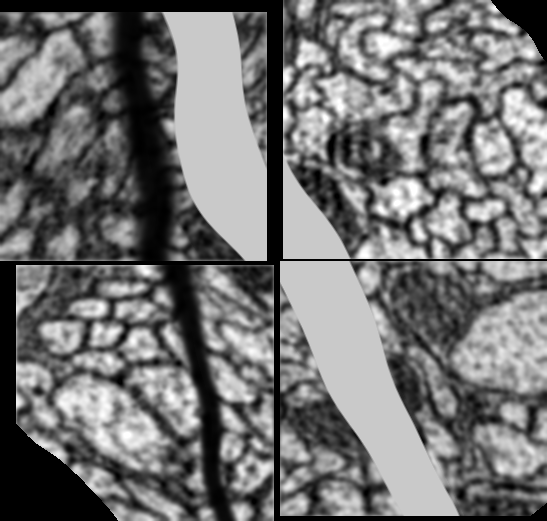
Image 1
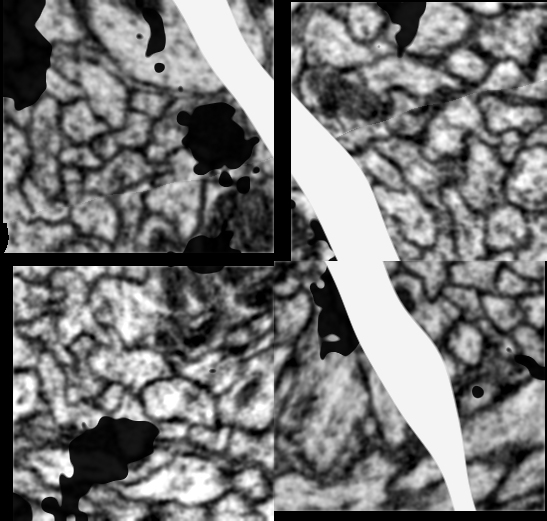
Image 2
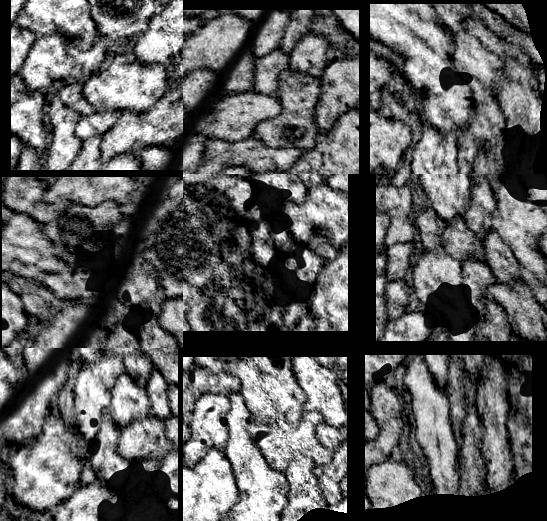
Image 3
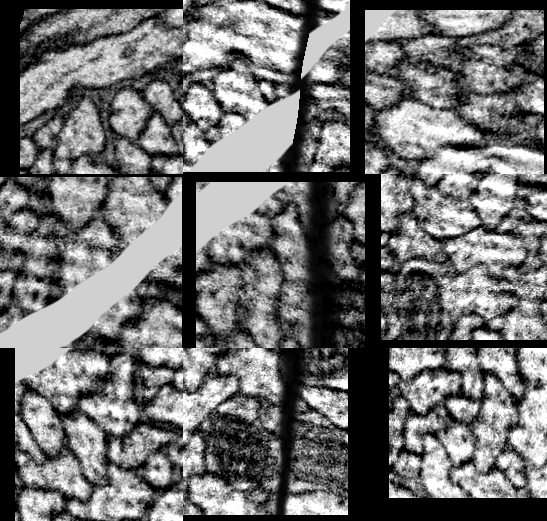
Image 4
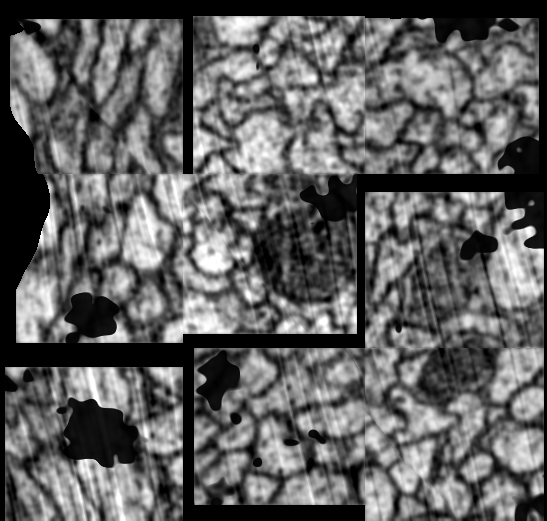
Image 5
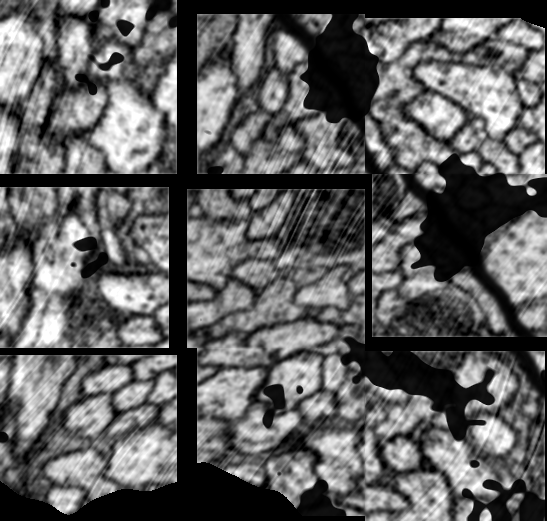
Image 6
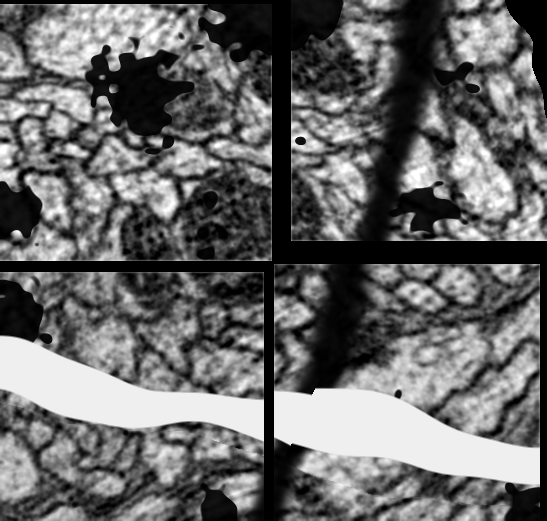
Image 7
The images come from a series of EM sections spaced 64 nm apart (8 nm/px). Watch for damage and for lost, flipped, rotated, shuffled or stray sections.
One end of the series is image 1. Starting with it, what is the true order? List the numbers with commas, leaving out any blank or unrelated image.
1, 6, 7, 5, 4, 2, 3

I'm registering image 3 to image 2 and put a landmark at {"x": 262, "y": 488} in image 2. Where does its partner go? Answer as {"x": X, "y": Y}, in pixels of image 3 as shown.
{"x": 422, "y": 205}

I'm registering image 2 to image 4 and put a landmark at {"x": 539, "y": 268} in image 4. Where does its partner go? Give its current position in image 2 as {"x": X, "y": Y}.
{"x": 71, "y": 335}

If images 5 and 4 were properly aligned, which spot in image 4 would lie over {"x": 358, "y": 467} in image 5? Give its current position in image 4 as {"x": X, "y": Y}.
{"x": 202, "y": 317}

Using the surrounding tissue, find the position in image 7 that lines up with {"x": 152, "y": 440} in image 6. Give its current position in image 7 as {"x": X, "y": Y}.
{"x": 462, "y": 182}

